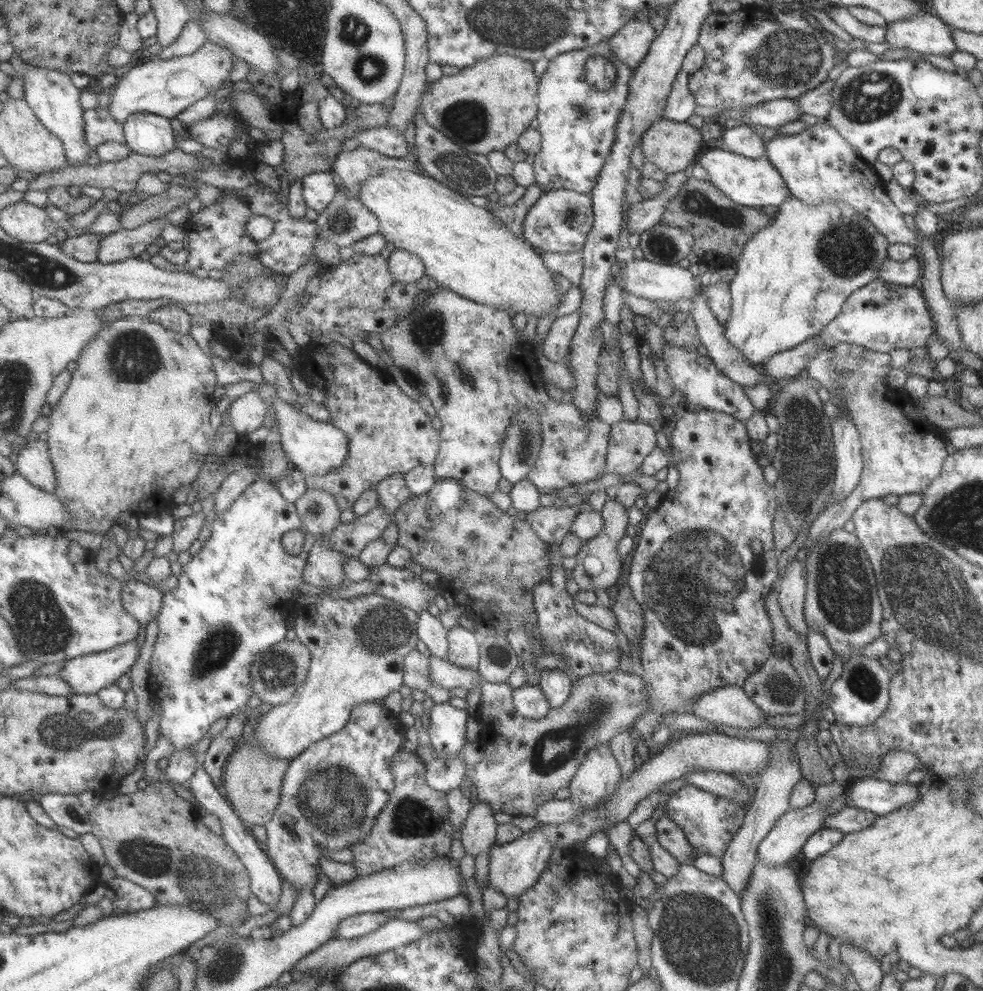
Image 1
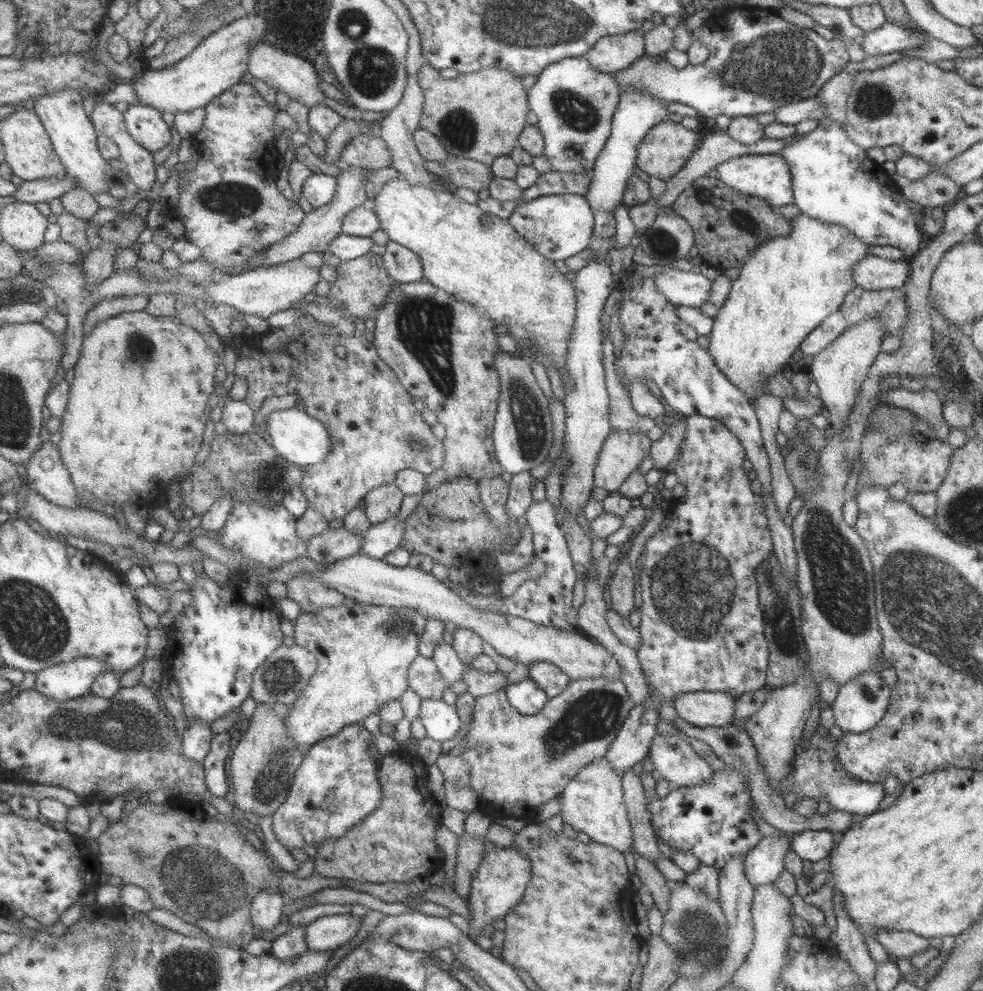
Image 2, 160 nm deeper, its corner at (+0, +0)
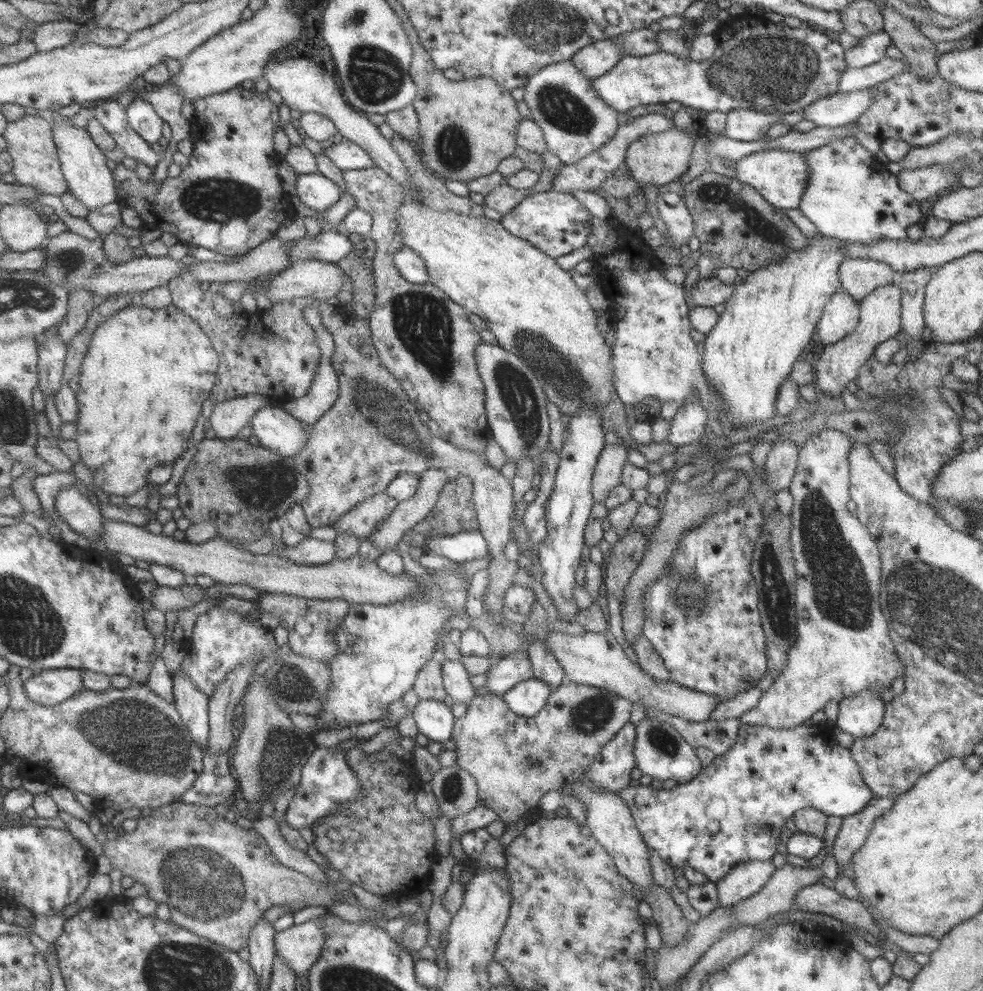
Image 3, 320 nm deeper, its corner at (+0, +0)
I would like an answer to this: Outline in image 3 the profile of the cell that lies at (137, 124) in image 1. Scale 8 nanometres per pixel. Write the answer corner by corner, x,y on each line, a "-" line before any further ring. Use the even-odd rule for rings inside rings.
141,97
134,98
132,103
127,106
127,112
131,126
149,144
159,142
163,138
163,126
165,126
166,120
159,116
153,104

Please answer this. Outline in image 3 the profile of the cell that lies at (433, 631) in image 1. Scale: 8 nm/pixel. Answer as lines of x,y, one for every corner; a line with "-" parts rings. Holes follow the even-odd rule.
441,660
442,685
446,695
453,702
460,702
463,705
469,705
470,700
476,695
474,686
469,680
470,674
459,660

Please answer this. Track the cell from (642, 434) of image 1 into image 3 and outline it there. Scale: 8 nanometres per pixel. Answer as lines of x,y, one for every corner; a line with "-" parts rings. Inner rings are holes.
605,445
601,449
591,477
594,502
604,502
609,491
620,483
621,469
627,456
627,449
623,445

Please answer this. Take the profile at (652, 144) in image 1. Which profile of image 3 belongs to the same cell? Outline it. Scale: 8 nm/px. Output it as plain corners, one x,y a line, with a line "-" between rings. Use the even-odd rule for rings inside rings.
675,127
657,134
644,134
626,147
623,165
630,170
632,179
642,186
652,184
658,188
684,176
689,166
694,139
693,136

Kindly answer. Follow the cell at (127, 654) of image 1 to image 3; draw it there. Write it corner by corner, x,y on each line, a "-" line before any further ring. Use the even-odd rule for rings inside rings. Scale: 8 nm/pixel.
63,668
35,671
23,686
33,702
55,707
78,693
85,682
81,669

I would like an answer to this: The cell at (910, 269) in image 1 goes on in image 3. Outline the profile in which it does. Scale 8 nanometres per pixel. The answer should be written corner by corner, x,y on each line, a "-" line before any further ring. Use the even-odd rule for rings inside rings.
845,259
837,270
842,292
860,302
875,288
895,283
896,274
886,263
869,259

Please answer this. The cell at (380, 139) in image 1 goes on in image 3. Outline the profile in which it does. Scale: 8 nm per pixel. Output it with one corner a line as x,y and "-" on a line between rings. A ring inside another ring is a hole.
345,138
338,143
327,143
323,148
322,155
343,171
374,165
369,155
360,146

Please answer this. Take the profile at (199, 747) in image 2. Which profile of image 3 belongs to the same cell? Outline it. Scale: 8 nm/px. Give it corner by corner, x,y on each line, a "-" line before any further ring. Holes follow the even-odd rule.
185,669
173,671
174,700
195,742
207,750
211,738
210,696
205,694

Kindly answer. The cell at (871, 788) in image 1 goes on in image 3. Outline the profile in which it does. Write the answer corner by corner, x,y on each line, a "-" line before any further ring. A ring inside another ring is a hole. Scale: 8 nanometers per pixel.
813,723
811,726
795,726
795,728
787,729
771,729
765,726
749,726
747,724
739,724
739,732
735,744
733,744
725,754
720,757
715,757
708,766
703,767
699,774
695,774
689,782
677,784
670,790
653,789
651,786
627,786
619,790
619,796
623,799
625,806
629,809
634,820
634,825
639,831
643,843
649,849
666,862
670,867
677,866
677,868
684,868
690,866
693,870
704,874
708,880
713,882
728,873
735,865
747,861
769,861
776,854
779,847
779,836
783,825
795,812
803,808
813,808
822,812
826,816
840,816
846,817
850,814
859,812
866,804
873,798
873,794
869,788
863,783
859,774
858,766
847,748
841,748
836,742
833,734
833,727
827,724

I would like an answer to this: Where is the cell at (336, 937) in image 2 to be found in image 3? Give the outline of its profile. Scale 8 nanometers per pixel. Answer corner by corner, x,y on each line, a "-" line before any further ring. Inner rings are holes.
320,916
277,931
273,937
276,956
296,974
303,974
319,956
323,946

